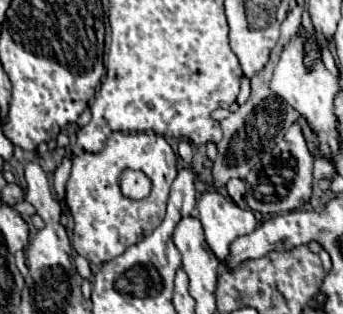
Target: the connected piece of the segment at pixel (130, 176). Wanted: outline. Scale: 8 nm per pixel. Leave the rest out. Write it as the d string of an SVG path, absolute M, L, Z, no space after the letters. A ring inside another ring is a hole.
M124 170L122 178L120 178L120 190L122 190L122 194L126 198L142 200L142 198L146 198L150 194L152 182L140 170Z

